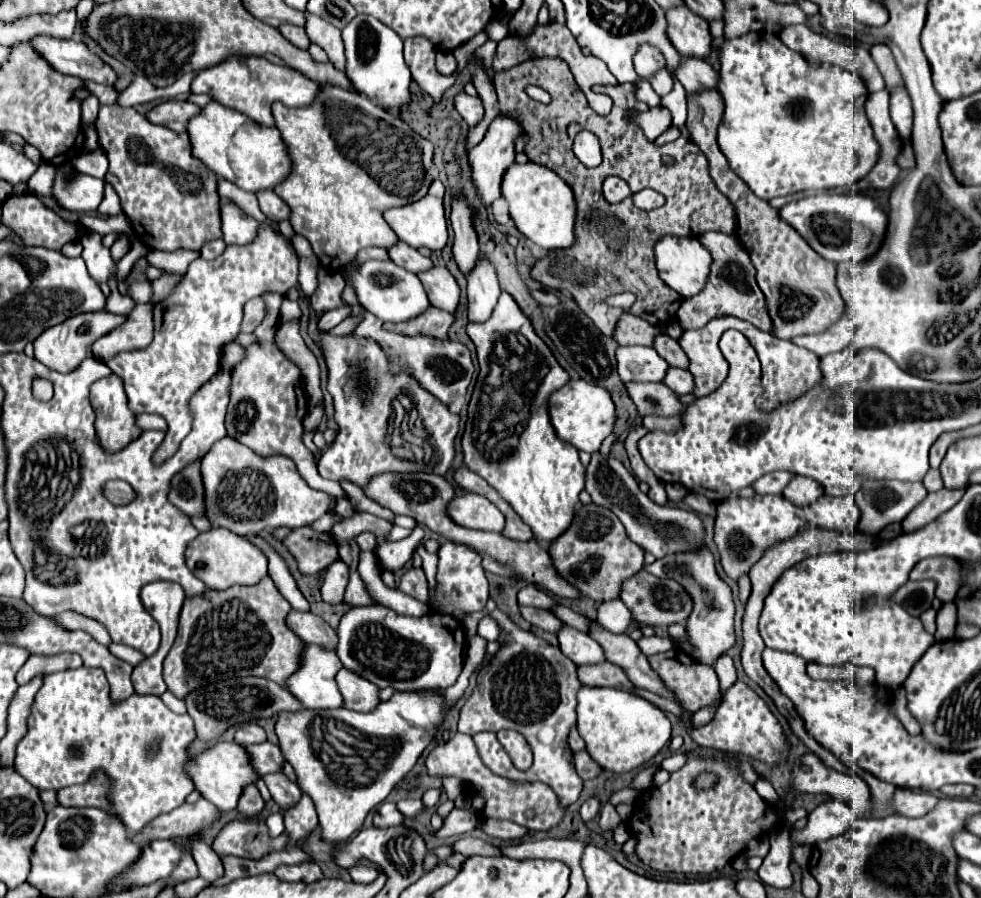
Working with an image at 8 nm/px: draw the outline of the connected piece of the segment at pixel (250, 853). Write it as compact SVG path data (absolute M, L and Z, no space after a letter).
M234 819L222 827L216 835L212 849L218 857L234 855L242 859L262 859L272 851L282 851L288 847L288 835L270 837L266 821L258 819Z

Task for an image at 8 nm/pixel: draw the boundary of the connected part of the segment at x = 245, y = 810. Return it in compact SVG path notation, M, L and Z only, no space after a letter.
M250 783L244 791L244 795L240 795L240 803L238 803L238 811L244 817L256 817L264 807L264 801L260 797L260 791L256 789L254 783Z

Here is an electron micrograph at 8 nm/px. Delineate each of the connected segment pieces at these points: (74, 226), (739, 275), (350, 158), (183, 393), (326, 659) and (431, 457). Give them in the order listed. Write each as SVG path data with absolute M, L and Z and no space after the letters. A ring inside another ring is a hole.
M26 193L22 197L8 197L2 207L4 207L2 223L10 227L22 239L24 245L38 245L38 247L60 251L66 243L76 241L86 231L78 223L64 223L52 209L44 207L34 193Z
M708 231L704 235L700 235L698 241L710 251L712 267L710 267L710 275L708 275L708 283L704 285L704 291L700 291L700 295L684 299L684 303L678 307L676 317L678 317L680 327L682 329L700 329L714 317L732 315L732 317L752 323L754 327L758 327L762 331L772 331L772 321L766 313L766 299L756 283L756 277L754 277L756 271L750 263L748 251L744 251L740 241L732 235L724 235L724 233L716 233L716 231Z
M320 85L320 95L308 107L272 103L272 115L292 159L292 177L276 185L274 193L288 203L294 231L310 241L322 267L332 267L332 271L342 269L364 247L390 249L398 237L382 219L382 211L408 205L428 193L432 177L426 181L426 169L432 167L432 143L414 133L400 117L384 111L356 91L332 85Z
M260 225L258 239L248 247L226 247L214 261L192 261L170 295L154 305L154 341L146 349L120 351L106 361L124 381L128 407L136 415L162 415L168 423L168 441L156 451L156 463L174 455L180 441L190 433L190 397L218 373L222 347L236 341L240 333L244 303L264 293L284 295L290 287L298 287L299 259L293 250L288 239L272 227Z
M304 645L304 659L300 667L288 677L288 691L300 699L306 709L334 709L342 707L342 695L334 681L338 669L342 667L340 659L324 647Z
M322 333L324 339L324 357L328 365L328 393L334 399L336 409L336 423L340 433L332 447L320 457L318 473L324 479L348 479L358 487L364 487L368 479L378 473L394 471L394 473L436 473L444 475L454 459L454 437L458 433L458 415L450 413L446 405L442 405L434 395L424 391L412 377L402 375L394 377L388 371L386 353L380 349L378 343L370 339L356 339L352 335L346 337L332 337ZM394 403L402 405L404 413L396 413Z

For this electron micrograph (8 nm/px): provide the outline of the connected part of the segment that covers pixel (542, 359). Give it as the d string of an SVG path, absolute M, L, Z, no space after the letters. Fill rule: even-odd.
M506 291L500 295L496 309L486 323L468 325L468 335L476 345L480 373L474 385L466 429L460 439L464 465L484 477L488 485L494 487L514 507L520 519L532 529L536 543L550 547L550 543L570 527L578 493L584 489L584 465L578 459L578 451L570 443L564 443L556 437L546 411L550 393L568 383L570 377L556 363L550 349L534 333L530 319L520 311L516 301Z

